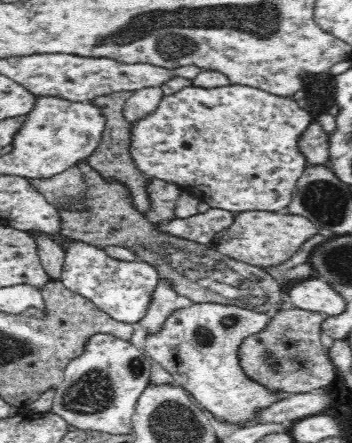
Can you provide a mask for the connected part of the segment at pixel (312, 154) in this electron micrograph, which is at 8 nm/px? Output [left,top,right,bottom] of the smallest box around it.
[298,121,330,166]

